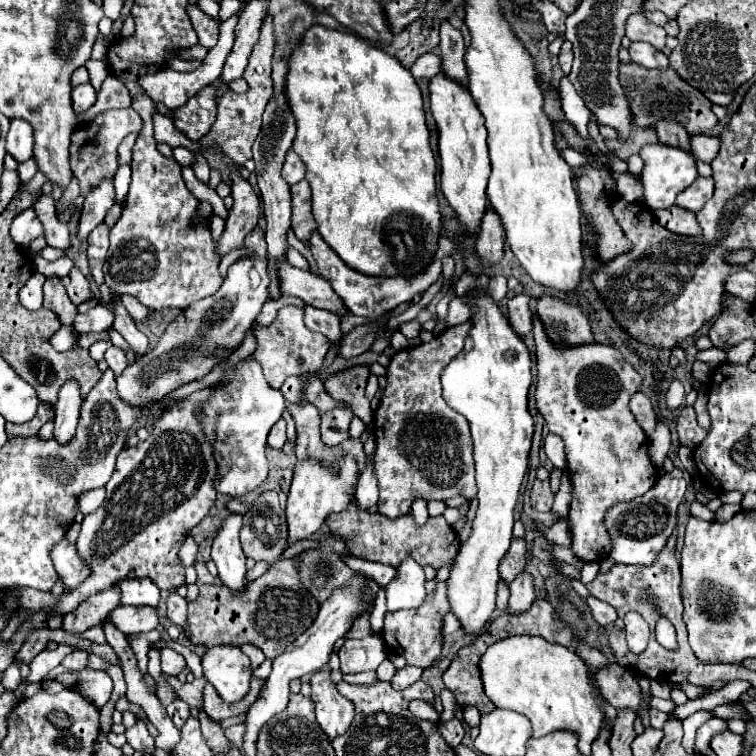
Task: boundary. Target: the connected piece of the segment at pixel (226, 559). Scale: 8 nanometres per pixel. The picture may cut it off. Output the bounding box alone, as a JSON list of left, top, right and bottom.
[212,515,246,593]

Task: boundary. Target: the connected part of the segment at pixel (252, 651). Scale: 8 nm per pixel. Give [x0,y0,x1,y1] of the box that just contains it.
[242,645,264,669]

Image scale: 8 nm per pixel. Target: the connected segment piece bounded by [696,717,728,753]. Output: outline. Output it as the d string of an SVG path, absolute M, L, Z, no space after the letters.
M712 717L710 721L706 721L706 723L698 729L698 735L696 735L696 749L698 749L700 753L708 751L712 737L718 735L718 733L724 733L724 731L728 731L728 723L726 723L724 719Z

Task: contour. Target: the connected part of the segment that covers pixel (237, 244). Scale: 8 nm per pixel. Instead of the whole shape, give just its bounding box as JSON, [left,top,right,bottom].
[214,175,260,257]

